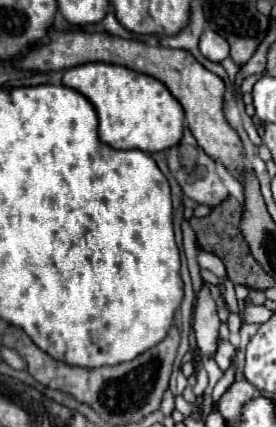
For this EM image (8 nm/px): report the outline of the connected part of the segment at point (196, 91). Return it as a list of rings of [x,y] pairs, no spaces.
[[[51,28],[49,40],[39,44],[37,48],[33,48],[33,52],[29,52],[29,56],[21,58],[19,66],[29,68],[29,70],[49,72],[49,70],[69,70],[69,68],[89,64],[89,62],[119,64],[119,66],[131,68],[135,72],[153,76],[159,82],[163,82],[167,86],[167,90],[173,94],[173,98],[179,100],[179,104],[183,106],[189,130],[193,132],[193,136],[195,136],[197,144],[203,148],[203,152],[209,158],[221,162],[233,178],[237,178],[237,180],[243,178],[243,172],[245,172],[243,144],[223,114],[225,84],[217,74],[205,70],[189,52],[173,50],[173,48],[165,48],[165,46],[147,46],[143,42],[123,40],[123,38],[109,36],[109,34],[59,32],[59,30]]]

